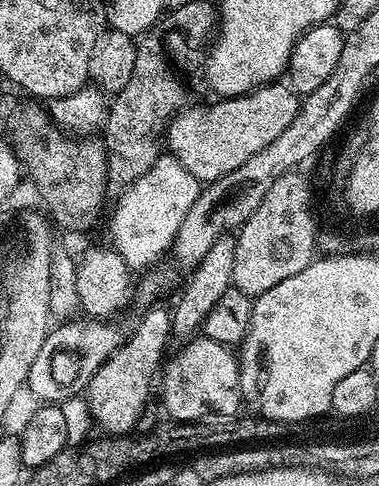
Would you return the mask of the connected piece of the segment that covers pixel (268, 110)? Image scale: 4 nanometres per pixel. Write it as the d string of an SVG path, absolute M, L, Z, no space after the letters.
M286 83L259 85L239 97L215 100L215 105L194 105L183 108L170 118L164 134L164 145L169 156L175 157L200 183L209 183L236 171L240 163L248 163L256 151L264 151L272 139L278 138L296 119L300 104L299 94Z

